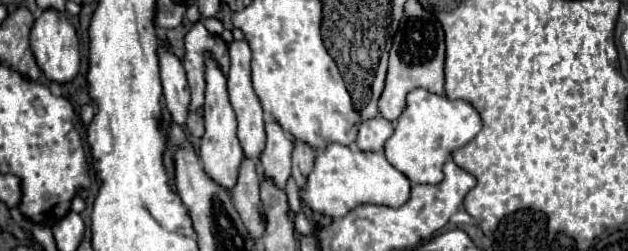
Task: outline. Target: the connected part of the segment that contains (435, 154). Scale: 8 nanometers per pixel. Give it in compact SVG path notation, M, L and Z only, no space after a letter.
M413 89L407 95L407 107L397 119L395 133L385 143L387 161L399 169L411 183L443 181L443 163L451 157L451 151L467 145L481 131L483 121L479 113L467 101L451 101L445 95L429 93L427 89Z

